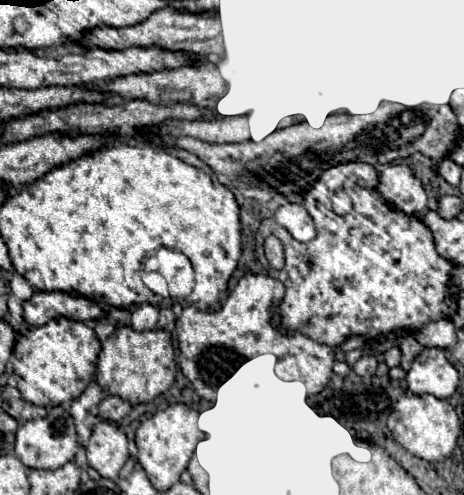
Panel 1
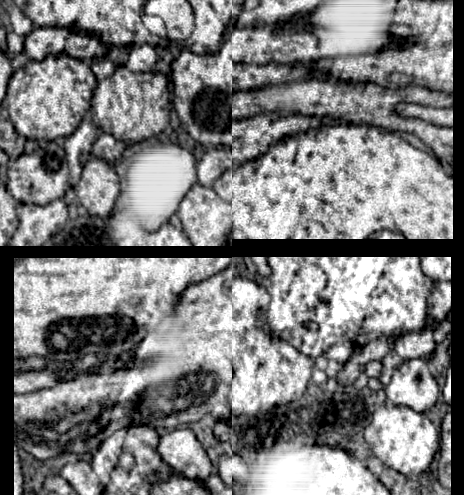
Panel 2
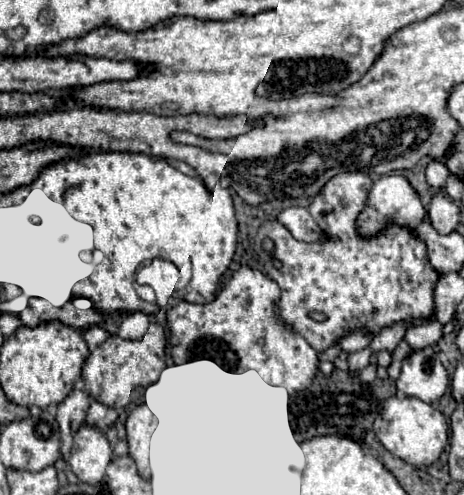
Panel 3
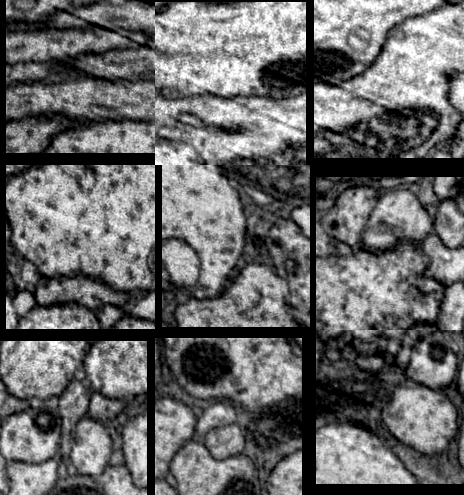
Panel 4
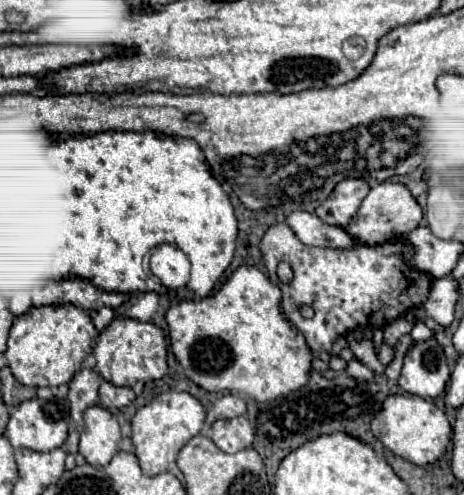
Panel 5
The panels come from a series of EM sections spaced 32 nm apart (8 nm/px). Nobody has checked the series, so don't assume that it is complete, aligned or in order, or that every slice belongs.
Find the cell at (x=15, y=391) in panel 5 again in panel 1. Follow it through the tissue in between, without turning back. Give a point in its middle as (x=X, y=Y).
(x=23, y=412)

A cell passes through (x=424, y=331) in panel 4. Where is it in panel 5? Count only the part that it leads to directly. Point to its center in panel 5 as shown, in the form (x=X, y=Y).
(x=420, y=332)

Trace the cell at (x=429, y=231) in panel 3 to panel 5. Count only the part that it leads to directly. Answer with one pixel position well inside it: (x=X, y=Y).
(x=434, y=257)

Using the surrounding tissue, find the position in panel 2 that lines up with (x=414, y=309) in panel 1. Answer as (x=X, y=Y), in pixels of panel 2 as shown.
(x=398, y=322)

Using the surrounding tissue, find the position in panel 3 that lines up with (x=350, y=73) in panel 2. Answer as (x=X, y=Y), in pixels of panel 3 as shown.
(x=122, y=100)

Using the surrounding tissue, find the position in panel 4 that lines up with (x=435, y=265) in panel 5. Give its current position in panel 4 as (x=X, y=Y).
(x=442, y=276)

